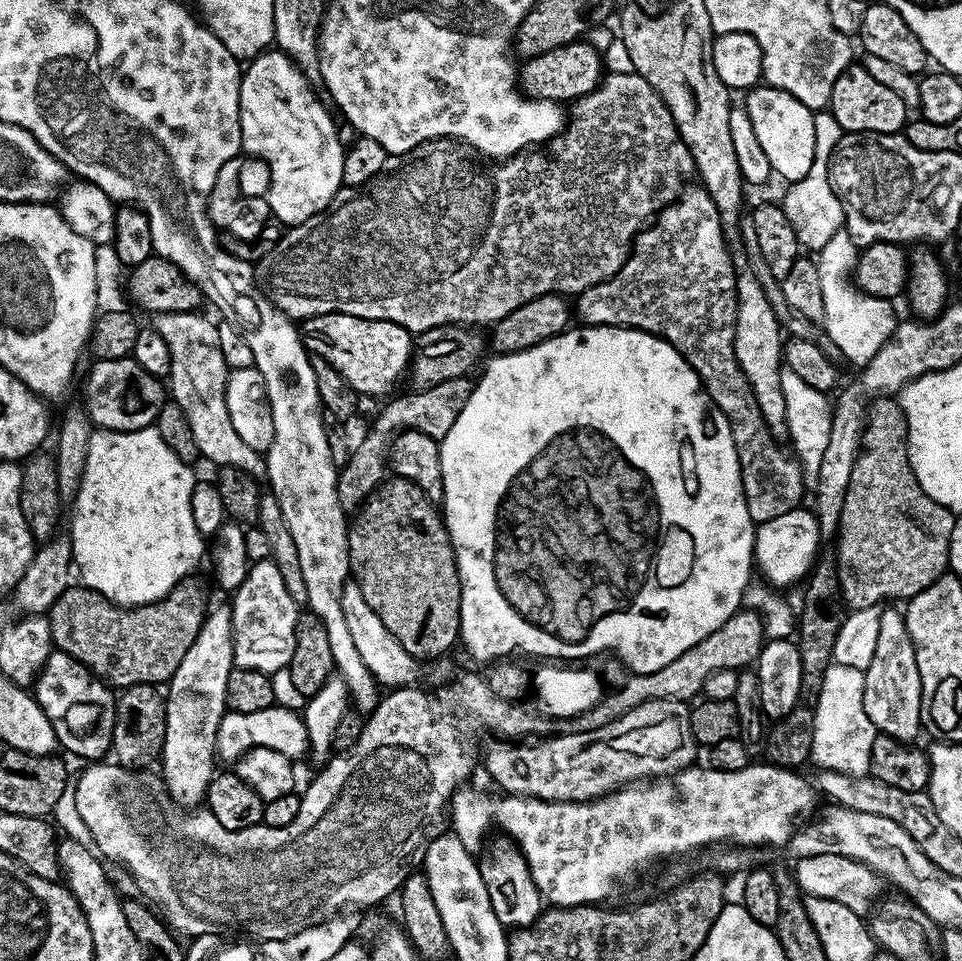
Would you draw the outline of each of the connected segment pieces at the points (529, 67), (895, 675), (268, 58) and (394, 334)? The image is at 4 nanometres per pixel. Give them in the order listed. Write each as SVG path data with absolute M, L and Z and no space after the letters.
M587 39L571 40L554 50L546 50L546 54L527 57L518 68L518 87L524 95L531 96L534 100L574 102L599 88L606 72L600 56L601 49L595 48Z
M888 606L880 613L878 647L874 649L874 658L870 658L870 666L863 669L864 705L866 718L870 718L877 733L912 742L920 732L920 720L922 724L922 682L914 642L906 630L904 612L896 608L899 607Z
M279 50L253 56L240 78L240 146L268 167L269 210L284 226L301 224L322 211L344 184L345 145L340 145L336 124L311 87L300 67Z
M341 312L311 316L309 320L303 321L302 339L312 356L320 356L330 362L330 366L334 366L334 370L338 370L338 374L350 382L356 393L364 395L365 392L368 396L387 397L403 376L405 379L414 351L413 333L402 326Z

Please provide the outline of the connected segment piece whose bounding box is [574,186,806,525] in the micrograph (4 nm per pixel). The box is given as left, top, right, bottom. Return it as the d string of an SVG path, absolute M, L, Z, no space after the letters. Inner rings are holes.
M703 186L685 187L677 196L676 201L667 204L661 212L647 226L636 233L635 240L632 241L631 249L628 253L624 265L608 280L603 280L601 284L590 286L585 292L580 293L574 300L574 312L577 317L581 316L585 325L591 326L610 326L611 328L636 328L640 332L649 332L652 336L658 336L668 344L672 344L688 359L688 365L700 375L700 381L704 383L704 388L708 392L708 397L712 400L718 410L730 422L730 434L734 438L734 446L738 450L738 462L740 463L740 473L742 474L742 486L744 487L744 497L746 498L746 510L750 510L750 518L753 524L758 525L762 522L770 522L770 518L778 518L778 514L786 514L790 510L801 507L806 489L804 473L801 469L799 460L793 458L787 451L780 449L781 441L773 436L772 431L766 426L762 414L758 410L758 402L752 393L750 382L746 380L746 374L738 366L734 358L734 326L736 325L736 274L737 267L734 263L733 253L728 253L729 241L724 235L724 227L720 224L720 215L710 198L710 194Z

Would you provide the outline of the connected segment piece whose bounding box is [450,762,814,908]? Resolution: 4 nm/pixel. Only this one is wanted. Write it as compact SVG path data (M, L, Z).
M749 762L737 772L723 772L711 766L693 766L671 776L662 776L651 782L633 782L615 792L607 792L594 800L536 800L532 796L501 795L501 800L488 792L461 786L450 801L451 831L470 853L484 840L488 823L497 820L504 827L503 835L511 838L526 858L530 874L538 886L541 897L557 908L596 906L616 887L620 880L635 872L644 872L655 860L667 856L684 856L695 848L707 844L720 844L723 840L737 840L740 844L780 844L791 840L796 816L812 808L814 788L800 777L799 771L778 768L767 762Z

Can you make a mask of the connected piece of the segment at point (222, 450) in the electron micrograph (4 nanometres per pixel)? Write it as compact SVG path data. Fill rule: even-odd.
M199 311L162 312L151 317L151 327L162 334L166 346L170 346L167 379L170 381L171 399L186 414L194 442L203 459L213 460L216 466L246 470L251 476L263 477L266 472L265 457L238 438L230 422L230 412L226 410L224 387L230 369L222 358L220 329L200 315Z

